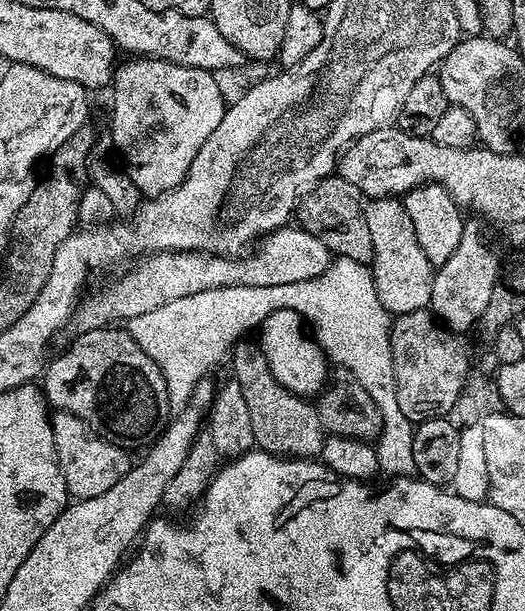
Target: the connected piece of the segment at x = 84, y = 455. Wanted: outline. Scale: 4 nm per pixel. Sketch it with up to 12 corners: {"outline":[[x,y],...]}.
{"outline":[[77,416],[50,421],[72,498],[110,490],[130,466]]}

